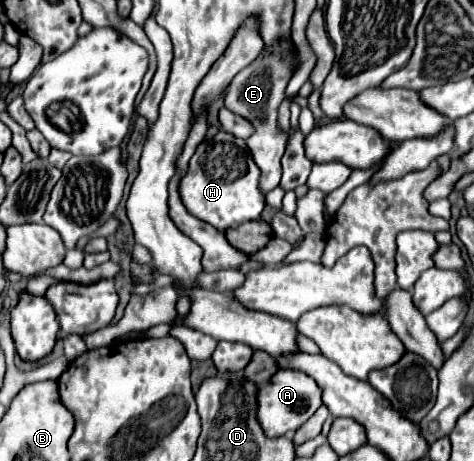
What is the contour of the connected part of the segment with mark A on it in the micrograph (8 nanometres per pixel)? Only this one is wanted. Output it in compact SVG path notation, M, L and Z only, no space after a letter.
M281 368L265 386L259 388L259 422L265 430L265 434L269 438L273 436L283 436L289 430L295 432L297 428L301 428L315 412L317 408L323 404L321 400L321 388L317 386L317 382L307 376L301 370L291 370L291 368Z

